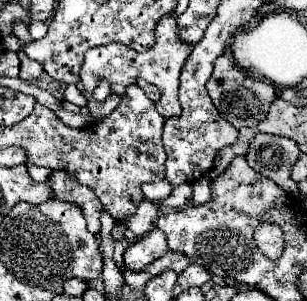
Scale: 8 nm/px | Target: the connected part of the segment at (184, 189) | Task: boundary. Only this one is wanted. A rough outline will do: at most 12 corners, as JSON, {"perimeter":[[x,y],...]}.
{"perimeter":[[191,183],[173,187],[161,207],[189,207]]}

